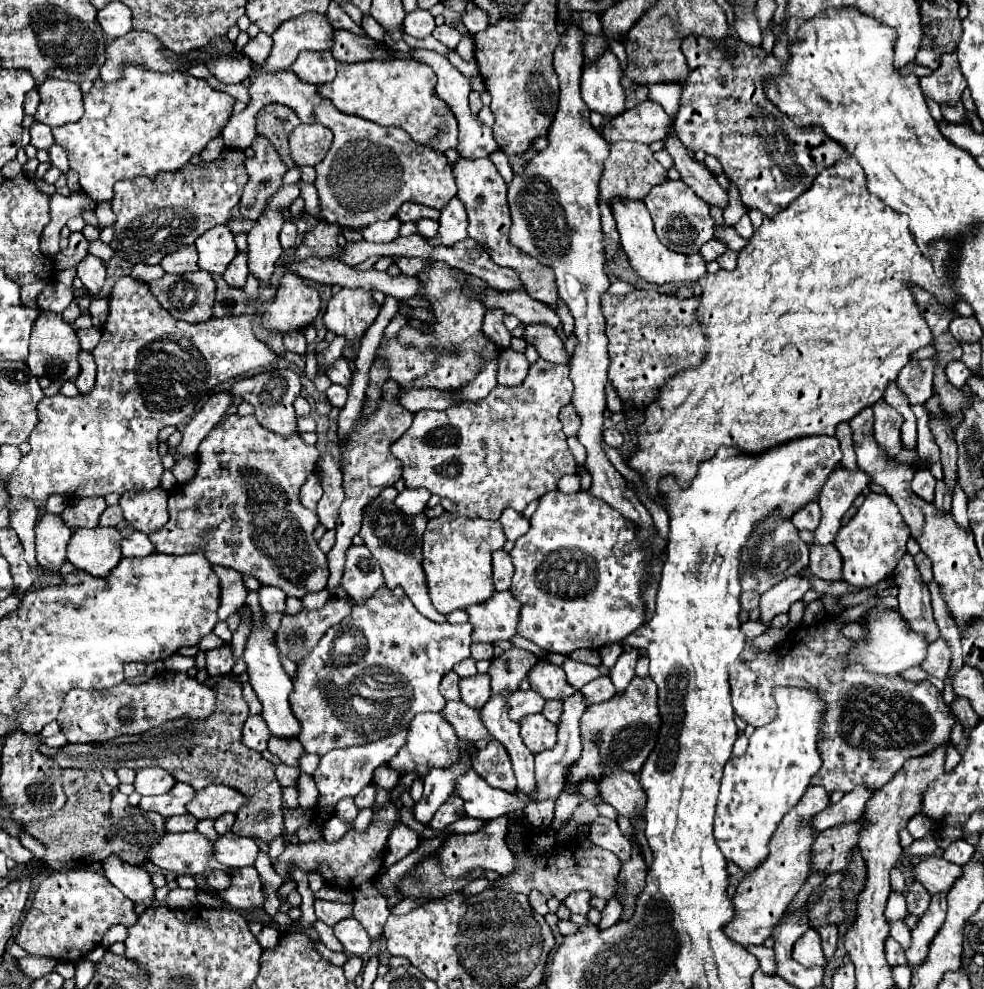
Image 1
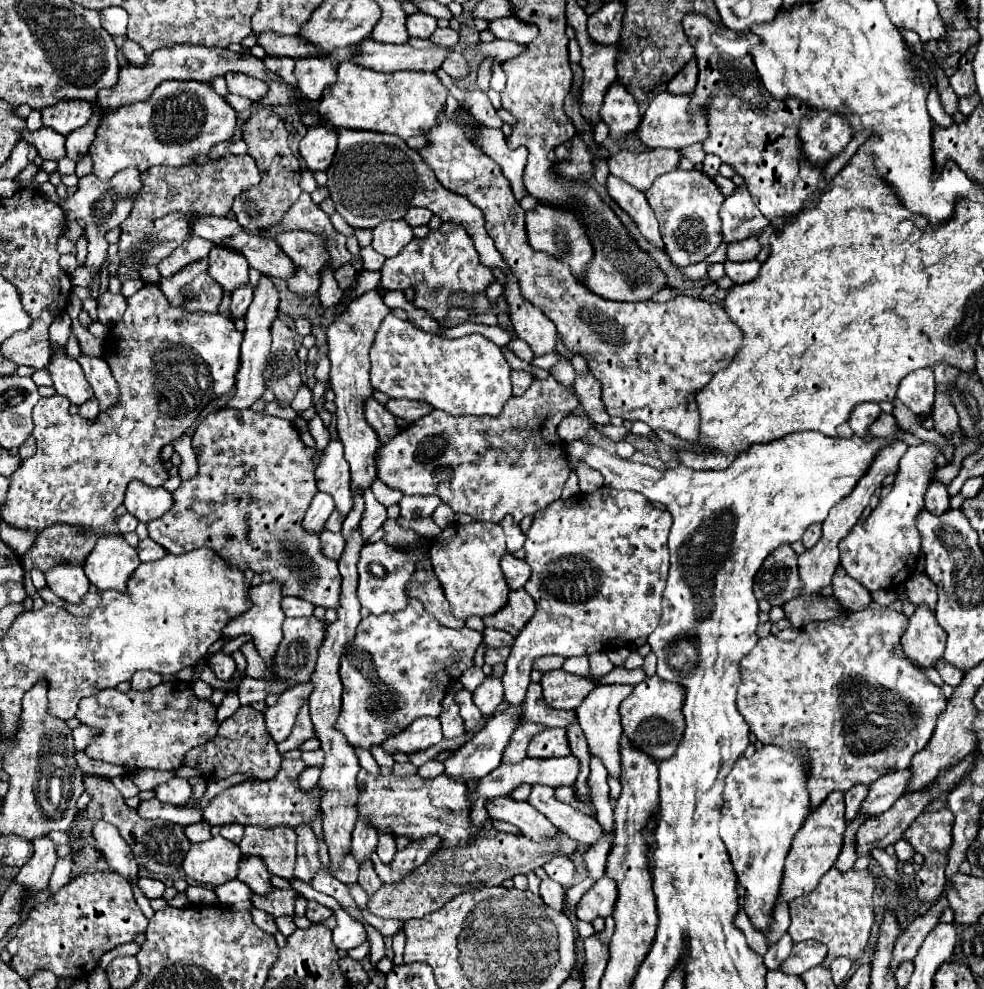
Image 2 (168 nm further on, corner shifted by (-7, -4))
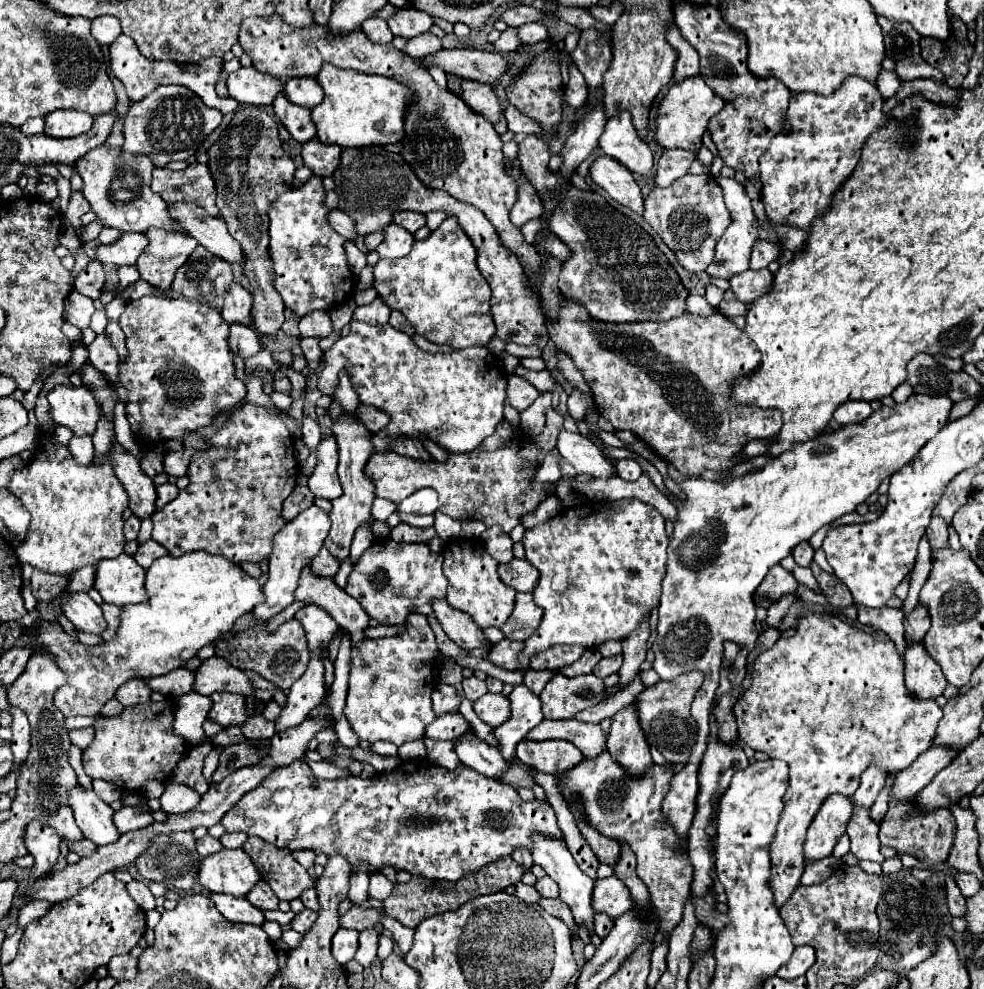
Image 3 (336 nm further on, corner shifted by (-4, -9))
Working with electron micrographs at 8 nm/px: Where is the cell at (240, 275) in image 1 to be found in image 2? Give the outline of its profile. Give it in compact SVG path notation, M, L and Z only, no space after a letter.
M246 283L244 287L238 287L234 293L232 293L232 305L230 305L230 313L232 313L232 319L238 319L246 313L250 301L252 301L252 285Z

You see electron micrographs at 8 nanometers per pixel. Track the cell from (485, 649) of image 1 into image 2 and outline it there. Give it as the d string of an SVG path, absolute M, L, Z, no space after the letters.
M488 647L486 653L484 653L484 663L488 663L488 665L496 665L496 663L506 661L508 655L510 655L510 649L506 649L506 647L502 647L502 649Z

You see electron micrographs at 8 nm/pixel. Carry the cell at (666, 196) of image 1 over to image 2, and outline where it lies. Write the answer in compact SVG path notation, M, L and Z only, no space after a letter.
M670 171L660 175L646 191L646 199L660 223L666 253L676 265L692 265L704 261L720 245L718 209L724 201L720 189L702 171Z

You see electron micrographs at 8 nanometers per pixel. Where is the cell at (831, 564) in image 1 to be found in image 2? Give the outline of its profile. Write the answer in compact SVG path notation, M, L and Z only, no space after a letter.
M842 565L836 569L836 575L832 577L832 589L834 599L842 603L846 611L862 611L872 601L870 591L862 583L856 583L856 579L852 579Z

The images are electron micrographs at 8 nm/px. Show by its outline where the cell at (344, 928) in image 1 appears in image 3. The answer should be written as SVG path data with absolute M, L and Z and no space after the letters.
M339 928L337 934L333 936L333 958L341 966L345 966L349 960L353 960L357 946L359 946L357 938L359 938L357 930L345 930L345 928Z

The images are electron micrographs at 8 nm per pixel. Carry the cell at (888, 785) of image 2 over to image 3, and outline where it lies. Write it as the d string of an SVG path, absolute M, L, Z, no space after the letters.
M931 746L929 752L923 752L921 756L917 756L917 760L909 768L905 768L905 772L897 774L891 794L903 800L921 792L937 772L941 772L945 766L953 762L953 758L957 758L957 754L959 750L953 752L953 748Z

